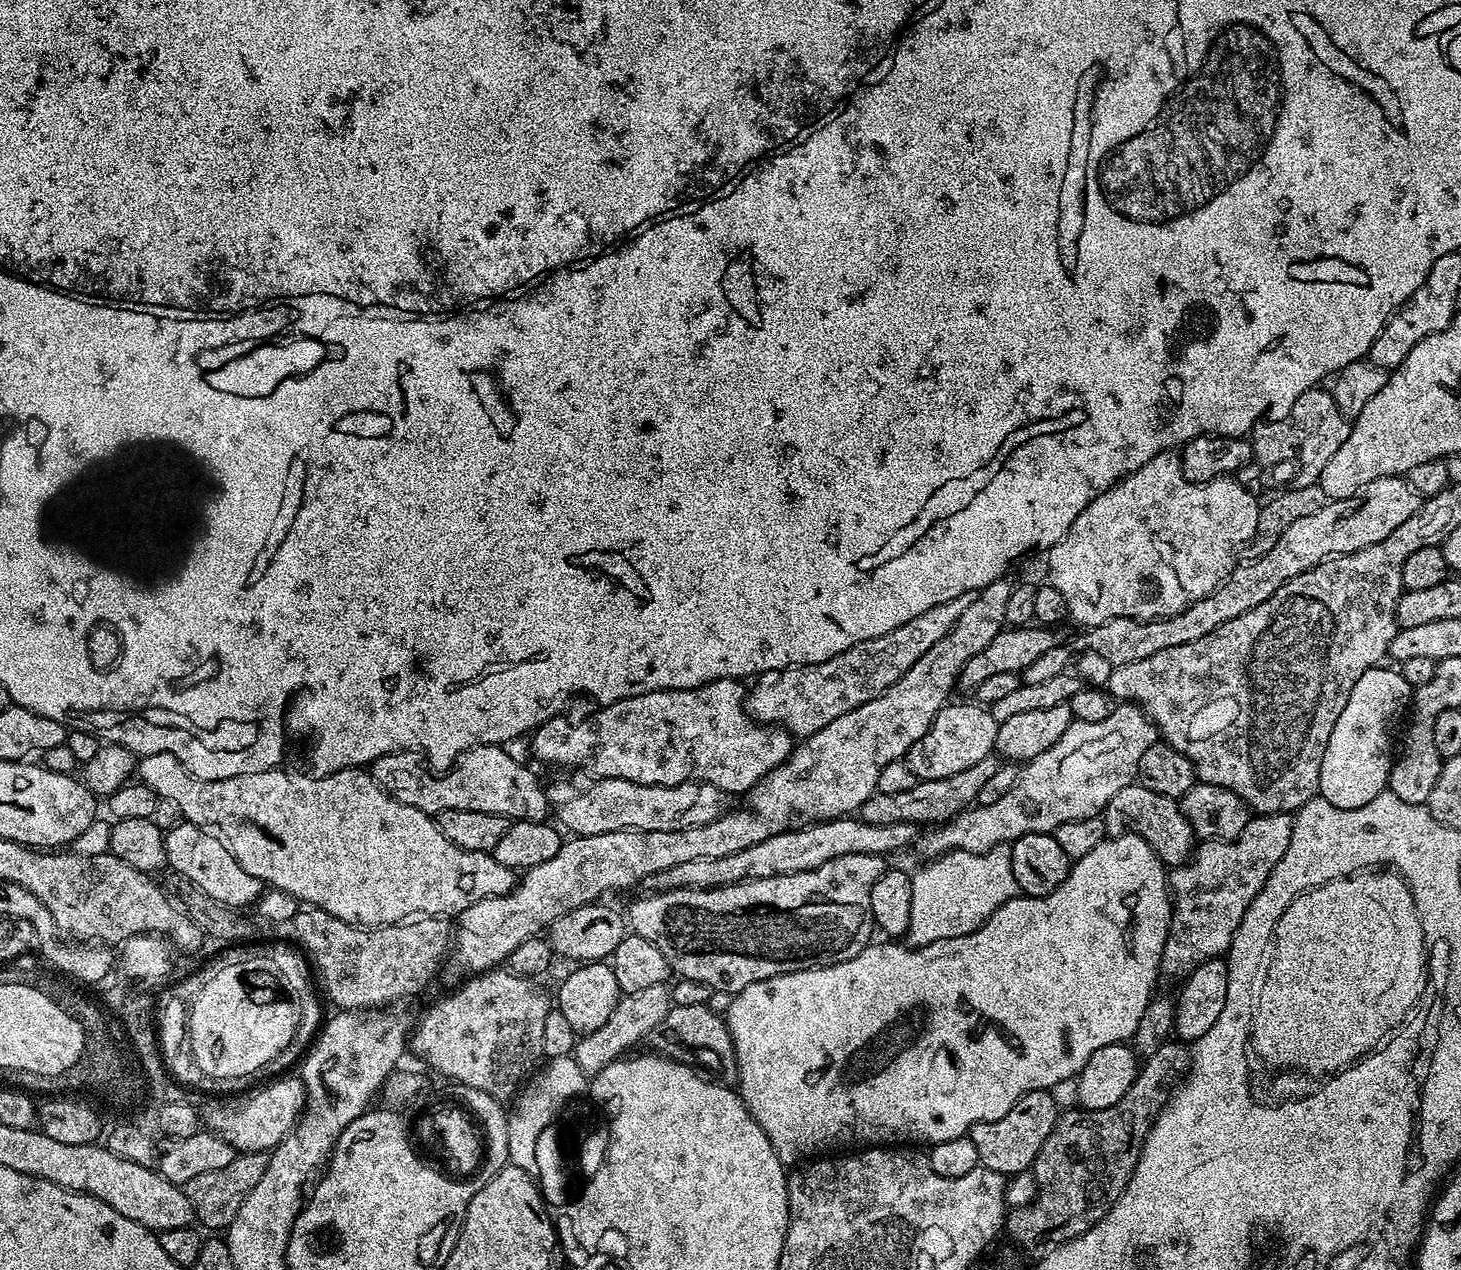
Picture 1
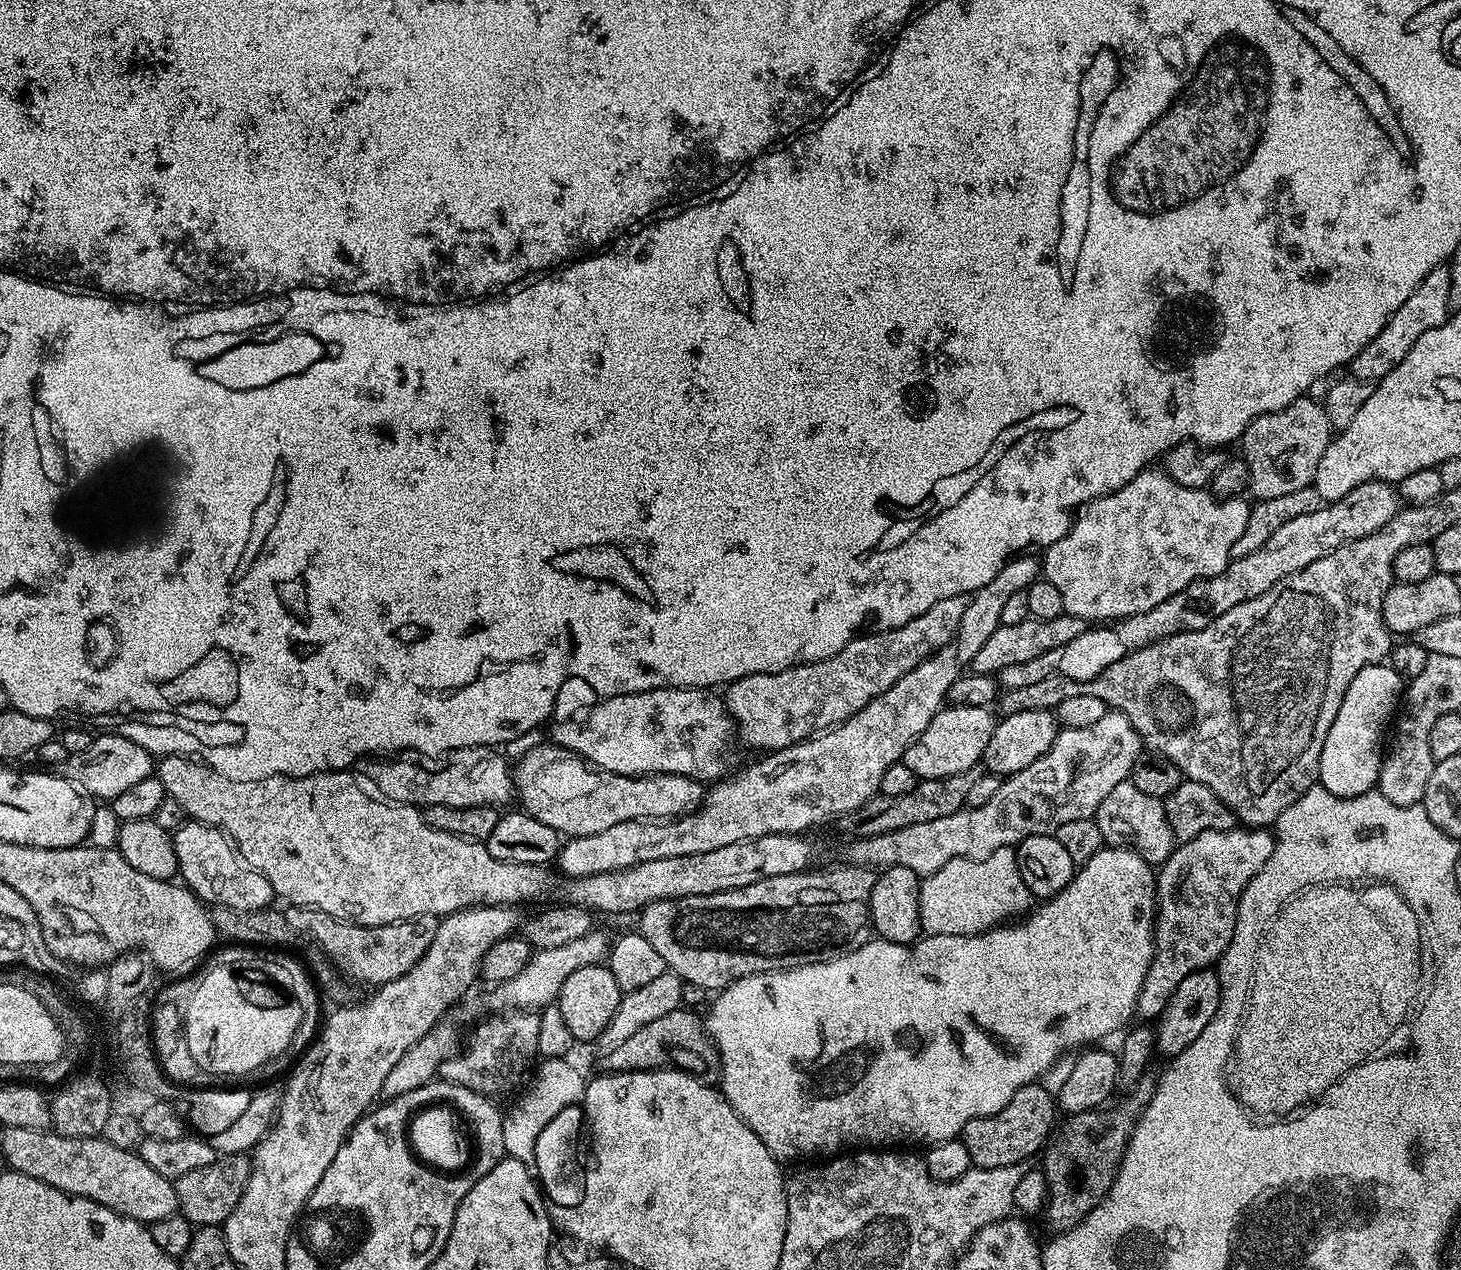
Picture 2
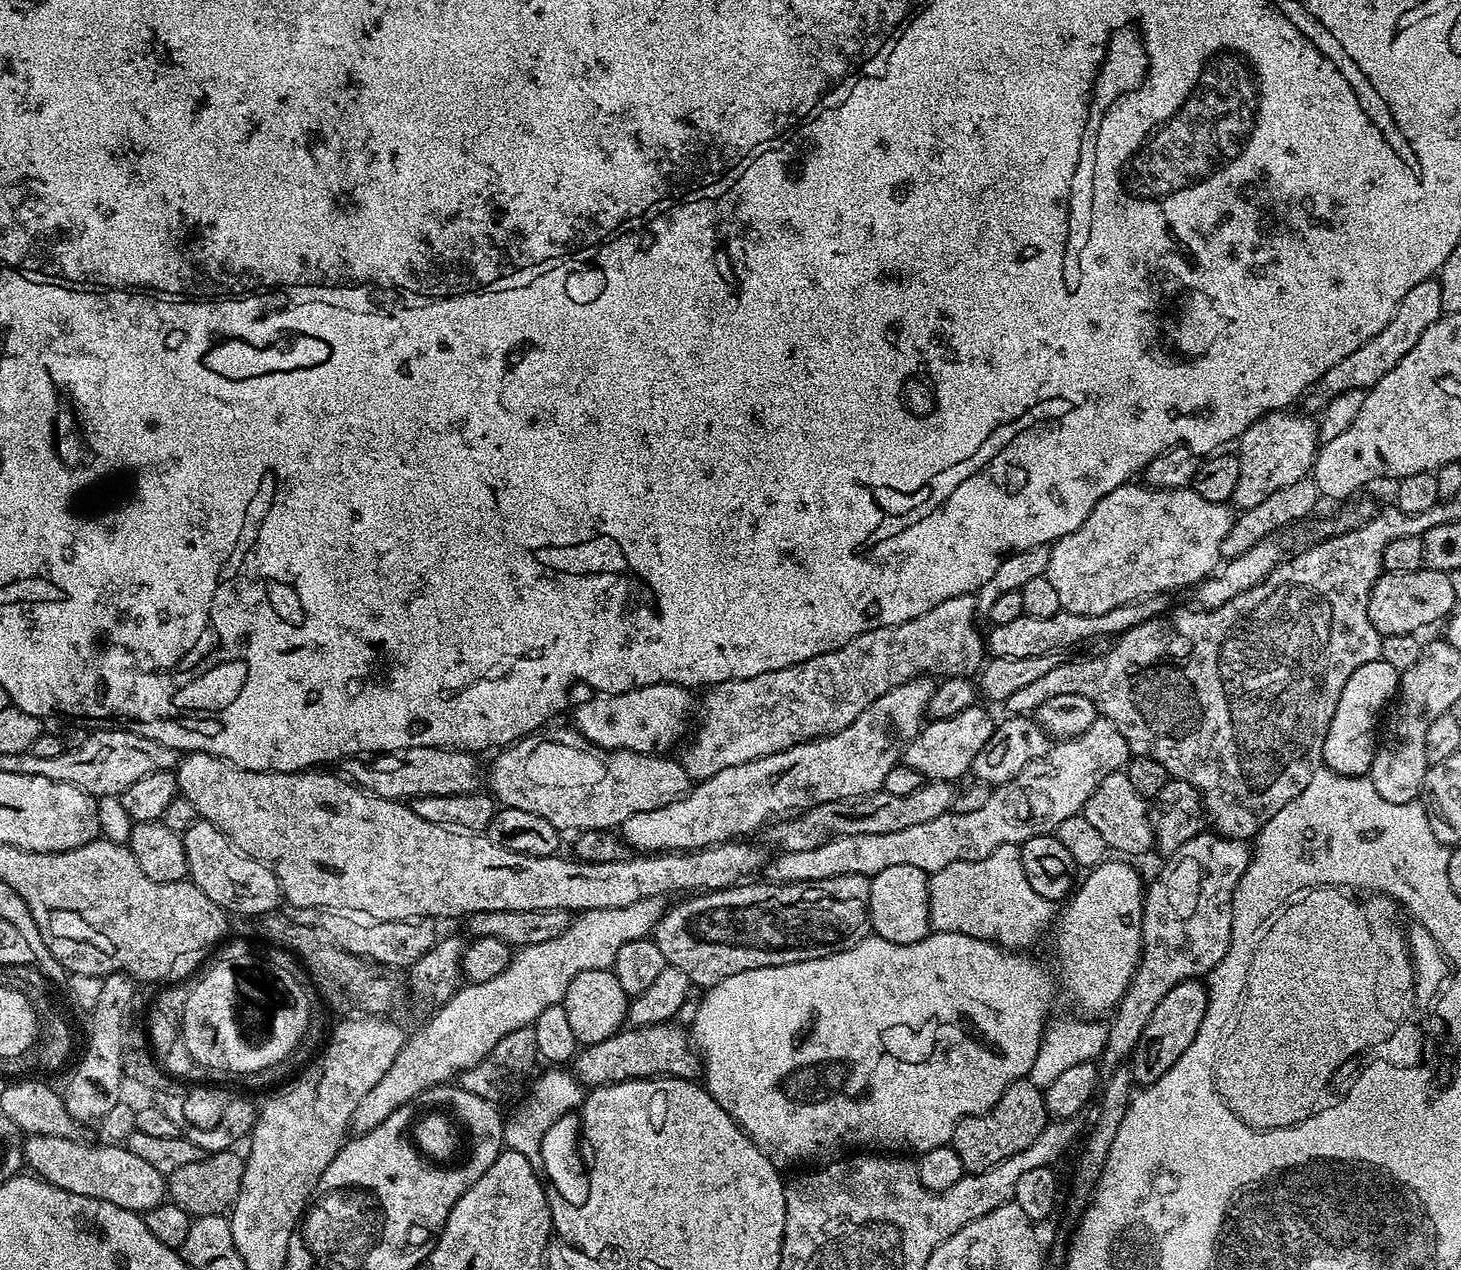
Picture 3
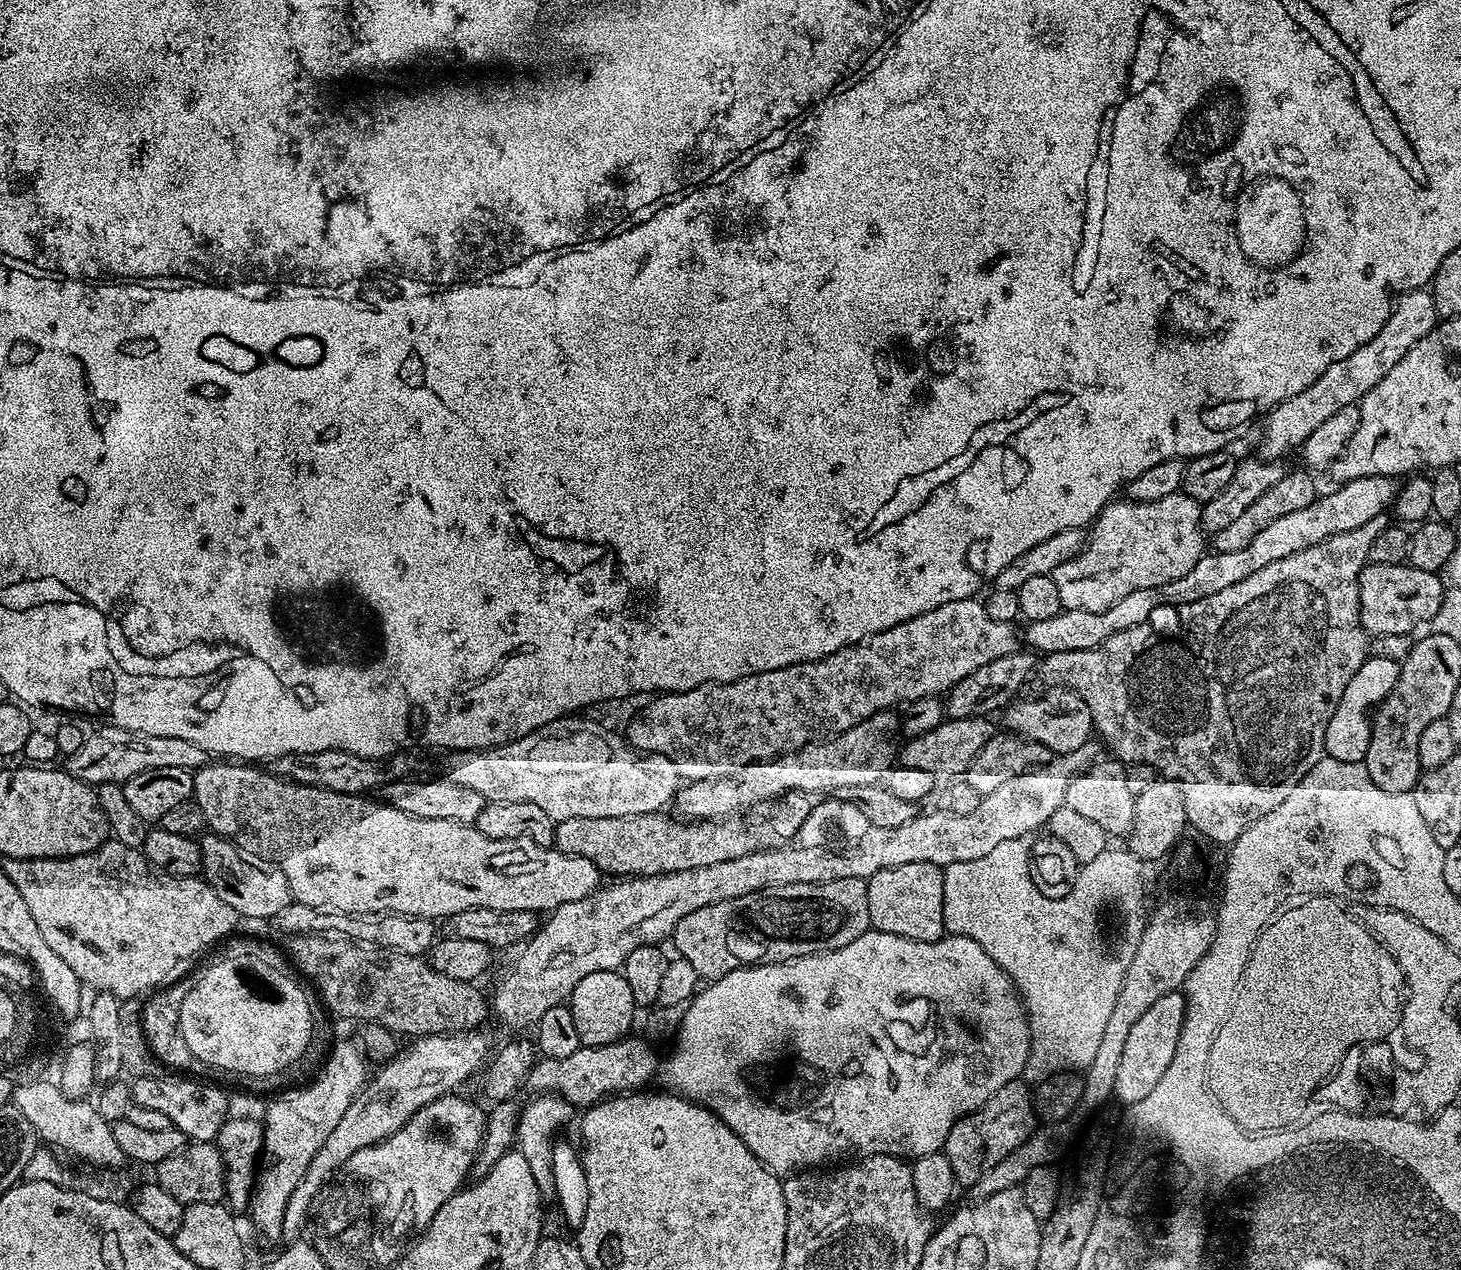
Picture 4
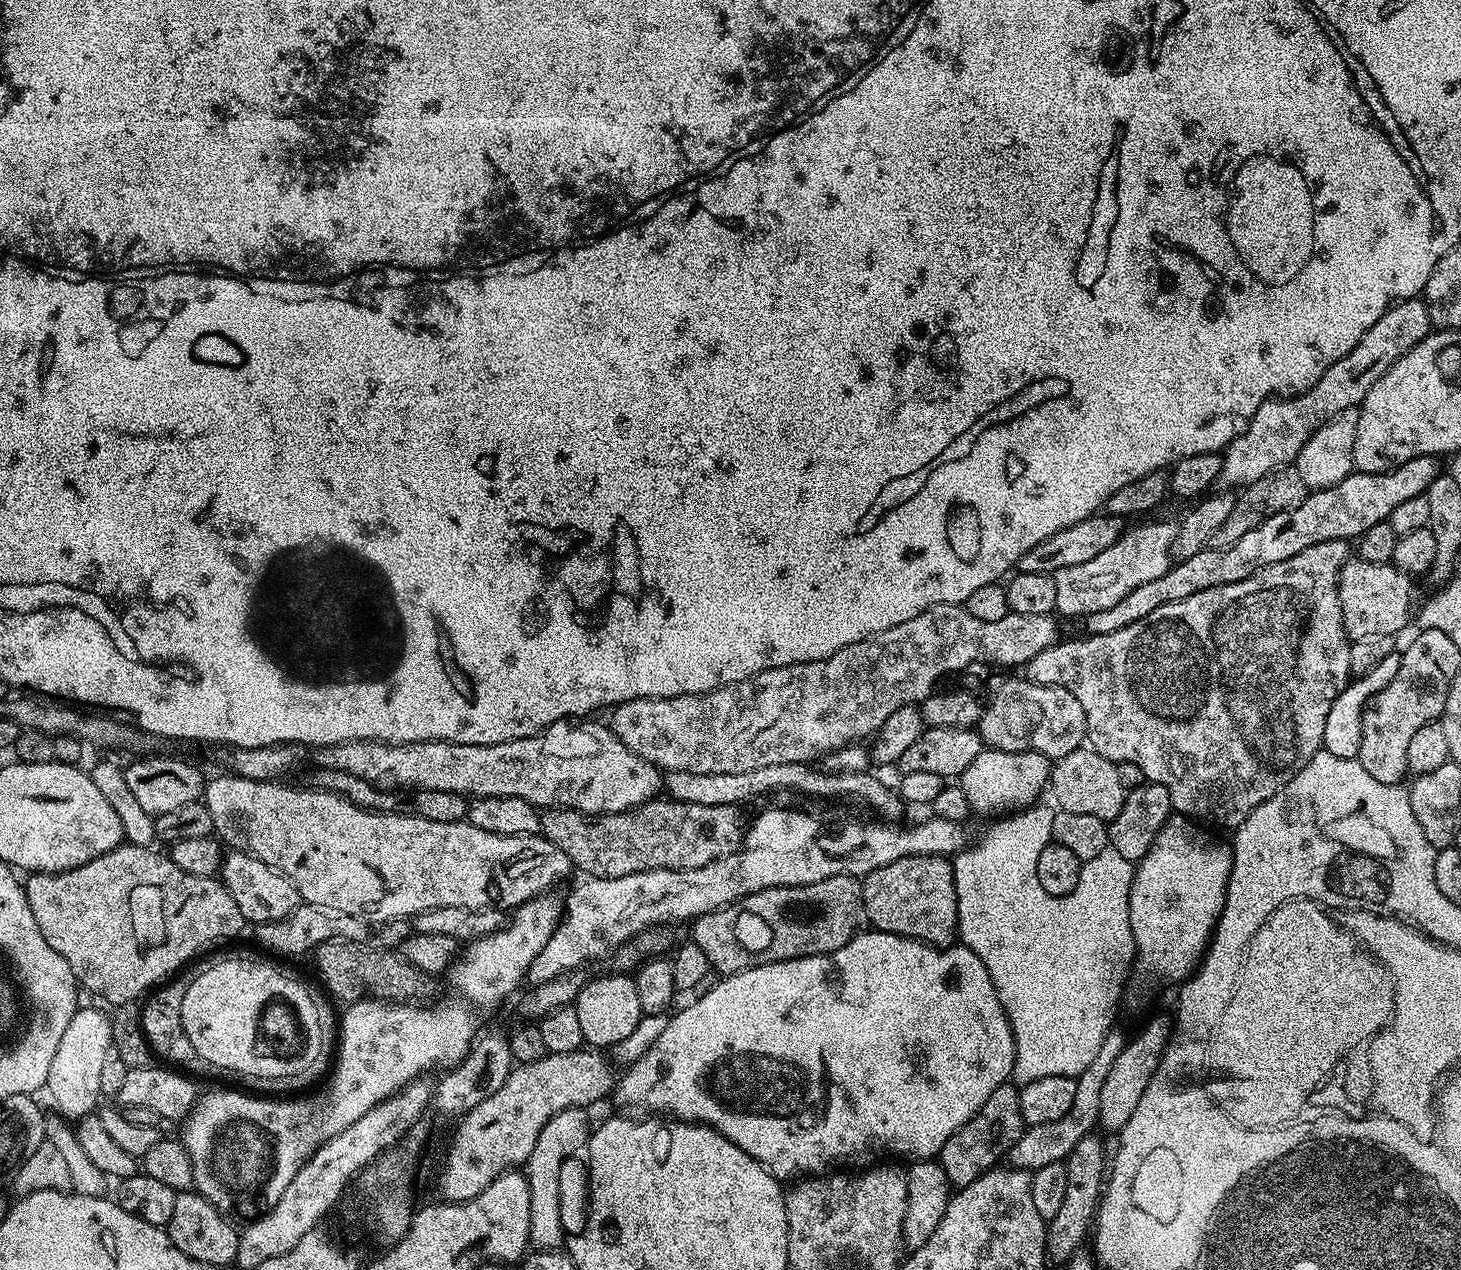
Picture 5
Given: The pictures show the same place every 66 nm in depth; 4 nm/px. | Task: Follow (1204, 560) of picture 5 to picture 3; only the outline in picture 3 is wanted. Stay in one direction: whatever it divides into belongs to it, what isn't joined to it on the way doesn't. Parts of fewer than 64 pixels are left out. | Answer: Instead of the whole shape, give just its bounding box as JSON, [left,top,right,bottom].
[986,596,1165,658]

